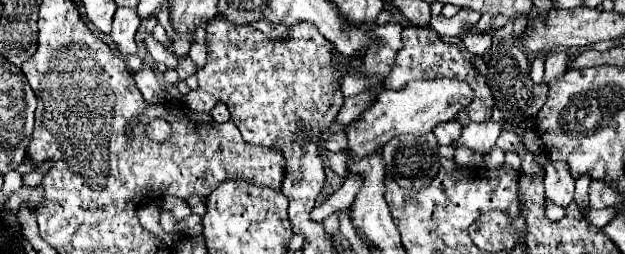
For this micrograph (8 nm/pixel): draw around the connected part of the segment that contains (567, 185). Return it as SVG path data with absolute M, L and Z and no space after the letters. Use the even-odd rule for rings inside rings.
M546 160L544 164L544 186L546 186L546 198L554 204L566 208L574 200L574 178L570 174L570 168L566 162L552 162Z

